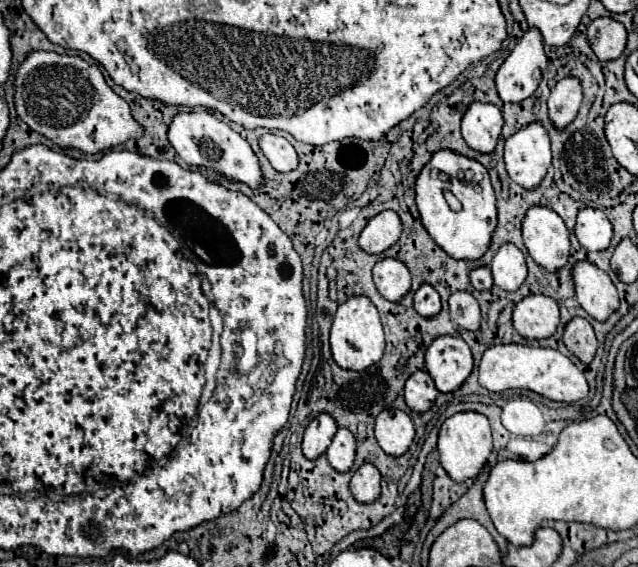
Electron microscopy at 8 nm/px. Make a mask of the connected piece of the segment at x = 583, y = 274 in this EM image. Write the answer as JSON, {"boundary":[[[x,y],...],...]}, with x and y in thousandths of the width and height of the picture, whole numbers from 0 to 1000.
{"boundary":[[[923,460],[901,464],[898,496],[904,503],[901,524],[908,538],[936,566],[948,570],[958,552],[970,545],[970,524],[955,485]]]}

